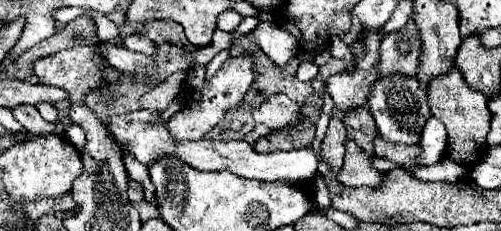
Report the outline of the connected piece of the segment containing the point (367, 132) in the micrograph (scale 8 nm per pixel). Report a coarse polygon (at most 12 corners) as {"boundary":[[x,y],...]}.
{"boundary":[[368,105],[346,111],[346,137],[374,157],[376,123]]}

